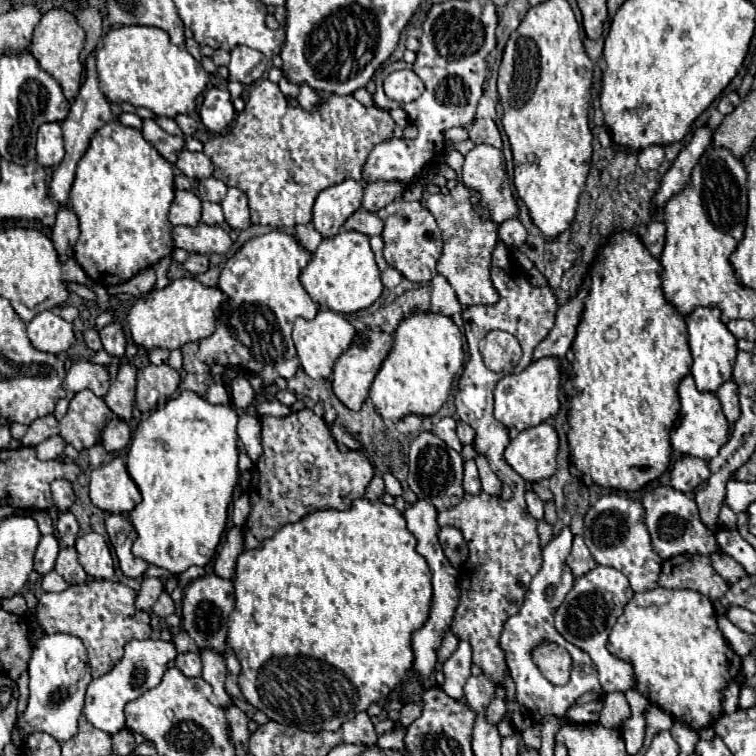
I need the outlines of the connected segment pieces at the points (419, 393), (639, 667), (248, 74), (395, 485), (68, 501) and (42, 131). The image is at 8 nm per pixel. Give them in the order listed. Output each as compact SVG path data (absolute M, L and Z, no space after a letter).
M413 313L397 327L393 349L383 361L369 389L369 397L377 413L393 423L407 415L431 417L447 401L453 377L463 367L463 361L465 353L461 333L449 317L437 313Z
M657 587L635 593L613 625L607 649L633 667L633 687L649 703L695 731L721 717L721 693L741 673L741 657L719 631L713 603L693 589Z
M239 45L231 51L231 63L229 63L229 79L239 81L243 85L251 85L253 81L261 79L267 67L271 65L271 59L265 57L257 49L249 49L245 45Z
M385 473L383 479L385 479L385 491L387 491L389 495L393 495L393 497L401 497L401 495L403 495L403 489L401 489L399 481L397 481L391 473Z
M57 479L51 483L51 491L53 491L53 503L61 509L61 511L67 511L71 509L73 501L75 501L75 493L73 493L73 487L69 481L65 479Z
M43 123L37 131L37 161L43 167L55 167L61 163L63 151L63 137L59 123Z

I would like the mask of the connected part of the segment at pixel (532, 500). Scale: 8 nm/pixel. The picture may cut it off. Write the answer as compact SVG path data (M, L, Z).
M527 491L525 493L525 501L527 501L527 509L535 519L543 519L543 501L537 497L535 491Z

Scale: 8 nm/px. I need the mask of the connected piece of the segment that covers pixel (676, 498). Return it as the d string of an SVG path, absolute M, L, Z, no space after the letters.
M671 485L665 487L655 487L653 491L645 493L643 497L643 511L645 511L645 525L651 535L651 545L653 551L661 559L671 559L681 553L701 553L701 555L711 555L717 551L715 543L715 533L709 531L701 521L699 521L699 511L693 499L689 499L685 493L675 491Z

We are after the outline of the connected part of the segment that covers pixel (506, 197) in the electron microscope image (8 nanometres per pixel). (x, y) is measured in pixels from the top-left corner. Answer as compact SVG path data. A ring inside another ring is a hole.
M475 145L467 155L465 155L465 165L463 165L463 183L467 187L473 187L481 193L481 201L477 207L477 213L501 223L501 221L509 221L509 217L517 217L519 207L517 201L511 193L511 183L507 177L507 169L505 169L505 157L501 149L495 149L491 145Z

